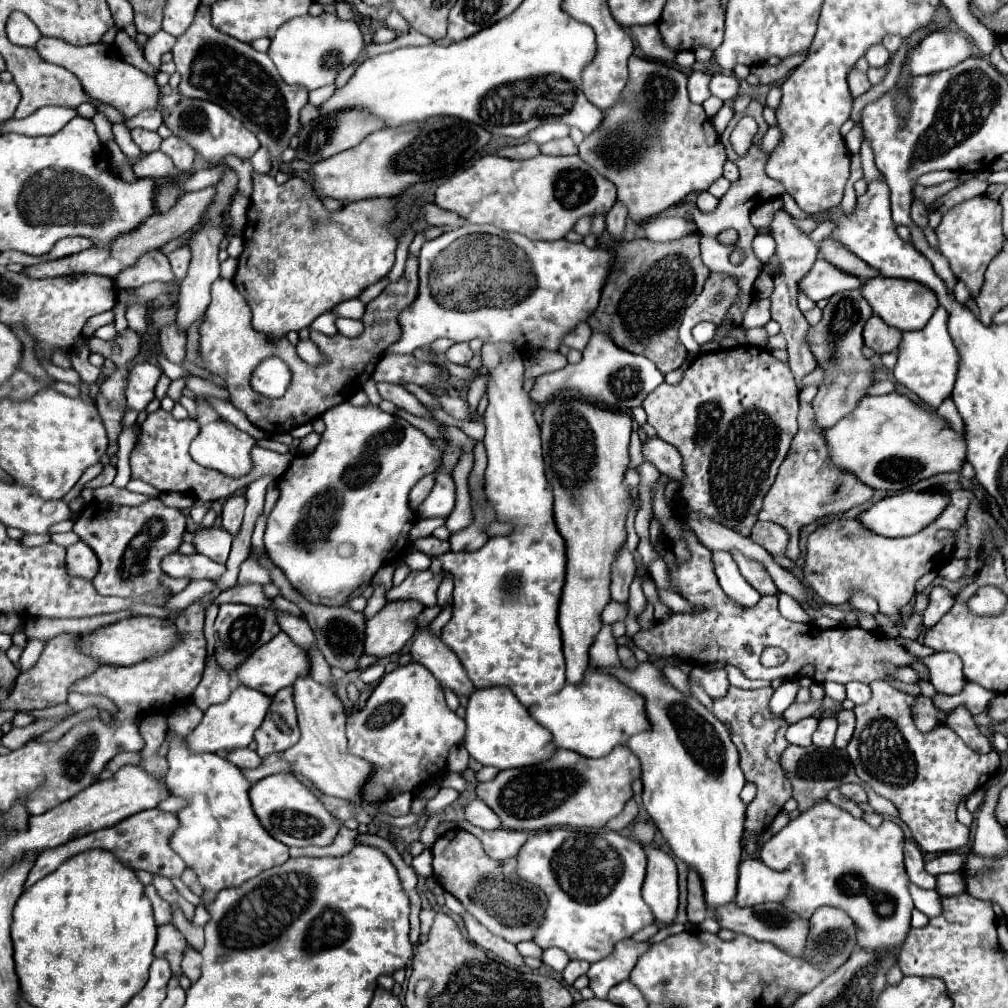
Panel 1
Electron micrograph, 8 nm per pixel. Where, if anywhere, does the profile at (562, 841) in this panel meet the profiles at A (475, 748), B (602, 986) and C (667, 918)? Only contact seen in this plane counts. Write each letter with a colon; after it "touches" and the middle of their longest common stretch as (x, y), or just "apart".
A: apart
B: touches (611, 951)
C: touches (642, 884)

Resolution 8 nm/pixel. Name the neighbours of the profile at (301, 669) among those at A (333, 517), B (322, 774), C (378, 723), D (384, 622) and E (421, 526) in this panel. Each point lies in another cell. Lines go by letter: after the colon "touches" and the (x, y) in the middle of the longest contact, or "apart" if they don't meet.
A: apart
B: touches (298, 678)
C: apart
D: apart
E: apart

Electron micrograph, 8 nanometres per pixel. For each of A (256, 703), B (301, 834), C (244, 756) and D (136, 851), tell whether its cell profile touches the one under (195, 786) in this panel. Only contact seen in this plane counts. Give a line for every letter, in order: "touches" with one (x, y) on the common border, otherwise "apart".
A: touches (195, 751)
B: touches (259, 821)
C: touches (233, 763)
D: touches (170, 844)

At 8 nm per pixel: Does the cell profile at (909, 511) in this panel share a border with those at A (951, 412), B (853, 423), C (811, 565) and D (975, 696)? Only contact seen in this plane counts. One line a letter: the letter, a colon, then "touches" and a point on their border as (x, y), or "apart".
A: apart
B: touches (899, 491)
C: touches (907, 535)
D: apart

